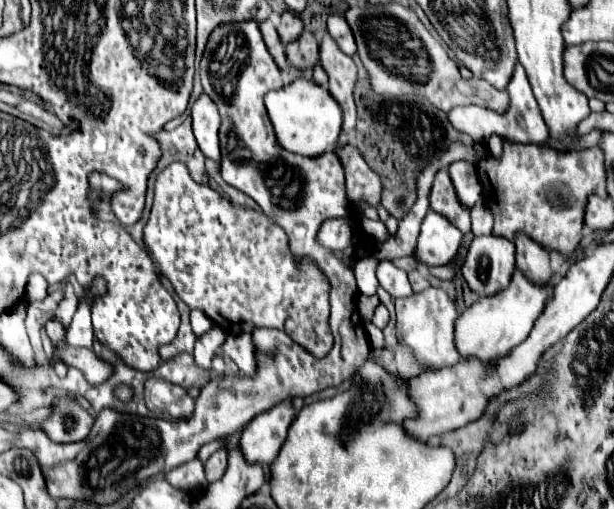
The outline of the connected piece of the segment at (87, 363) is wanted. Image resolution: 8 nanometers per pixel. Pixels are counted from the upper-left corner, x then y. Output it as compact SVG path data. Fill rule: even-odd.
M51 319L45 323L45 331L47 337L53 343L53 359L55 361L63 361L65 365L70 365L81 370L87 381L97 386L97 383L105 381L111 375L111 367L107 363L103 363L92 349L83 349L83 347L71 347L65 341L65 327L61 325L59 319ZM55 329L55 335L53 335Z

